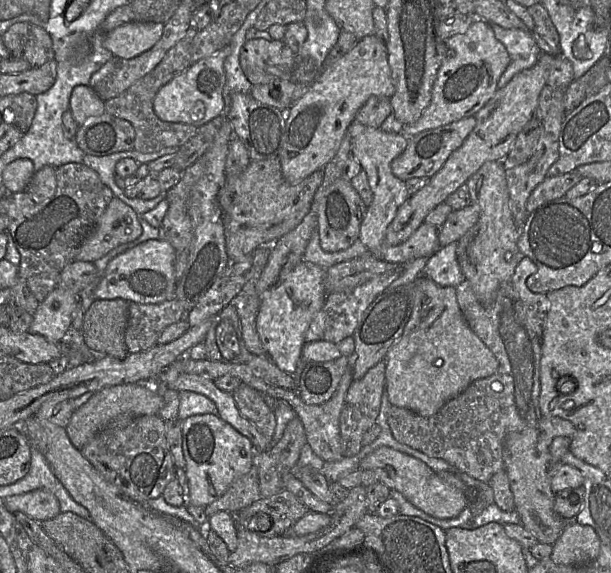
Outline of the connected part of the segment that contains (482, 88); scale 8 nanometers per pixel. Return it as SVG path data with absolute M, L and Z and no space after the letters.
M476 18L466 31L448 38L446 46L447 53L433 84L430 104L415 123L404 125L402 133L407 137L413 137L425 130L438 128L462 118L473 116L494 96L500 76L510 64L510 56L506 48L495 37L490 23L483 19Z

